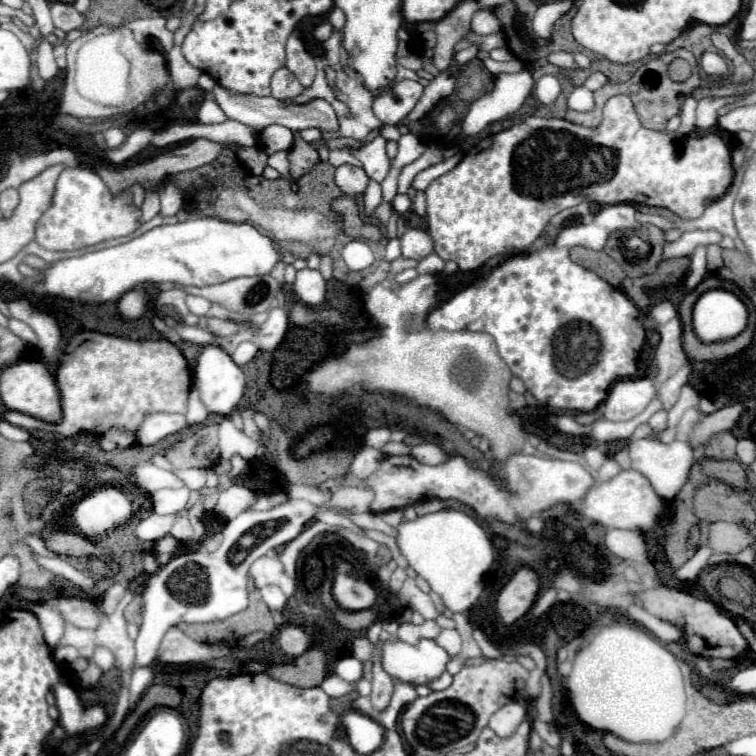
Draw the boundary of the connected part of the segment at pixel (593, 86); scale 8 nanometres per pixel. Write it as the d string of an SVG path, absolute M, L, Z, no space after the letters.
M593 72L589 78L587 78L587 82L585 82L585 88L587 90L591 90L591 92L595 92L595 90L599 90L601 86L605 86L607 84L607 76L605 74L601 74L601 72Z

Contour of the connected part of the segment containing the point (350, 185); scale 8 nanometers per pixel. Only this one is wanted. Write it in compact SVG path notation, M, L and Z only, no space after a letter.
M339 166L335 172L335 184L347 194L347 196L361 196L365 194L365 188L369 184L369 176L363 168L357 166Z

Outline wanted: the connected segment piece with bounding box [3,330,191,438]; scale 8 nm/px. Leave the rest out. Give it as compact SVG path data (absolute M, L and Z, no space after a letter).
M83 330L67 344L55 372L55 382L63 406L59 424L47 424L19 412L5 412L3 418L25 430L55 432L63 438L71 438L79 432L105 434L111 428L135 434L147 414L187 412L191 374L185 356L169 340L129 340Z

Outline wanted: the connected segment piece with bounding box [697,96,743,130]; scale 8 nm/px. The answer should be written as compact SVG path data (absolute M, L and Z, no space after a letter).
M729 96L729 98L703 98L699 102L699 108L697 108L697 128L703 128L703 130L709 130L715 126L715 118L717 118L717 112L727 106L727 104L735 104L739 98L743 96Z

